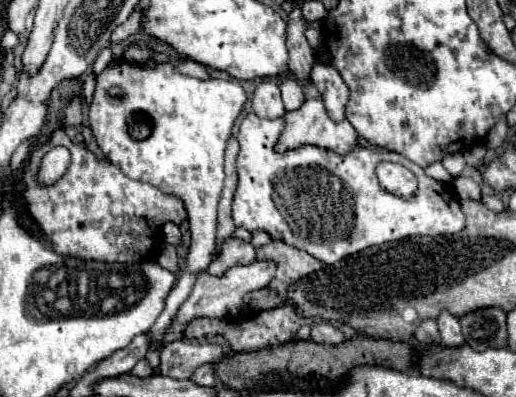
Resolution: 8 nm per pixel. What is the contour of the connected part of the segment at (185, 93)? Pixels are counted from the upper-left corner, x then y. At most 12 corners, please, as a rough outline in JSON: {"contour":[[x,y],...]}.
{"contour":[[112,60],[92,134],[128,178],[180,198],[192,246],[162,338],[216,248],[230,80]]}

